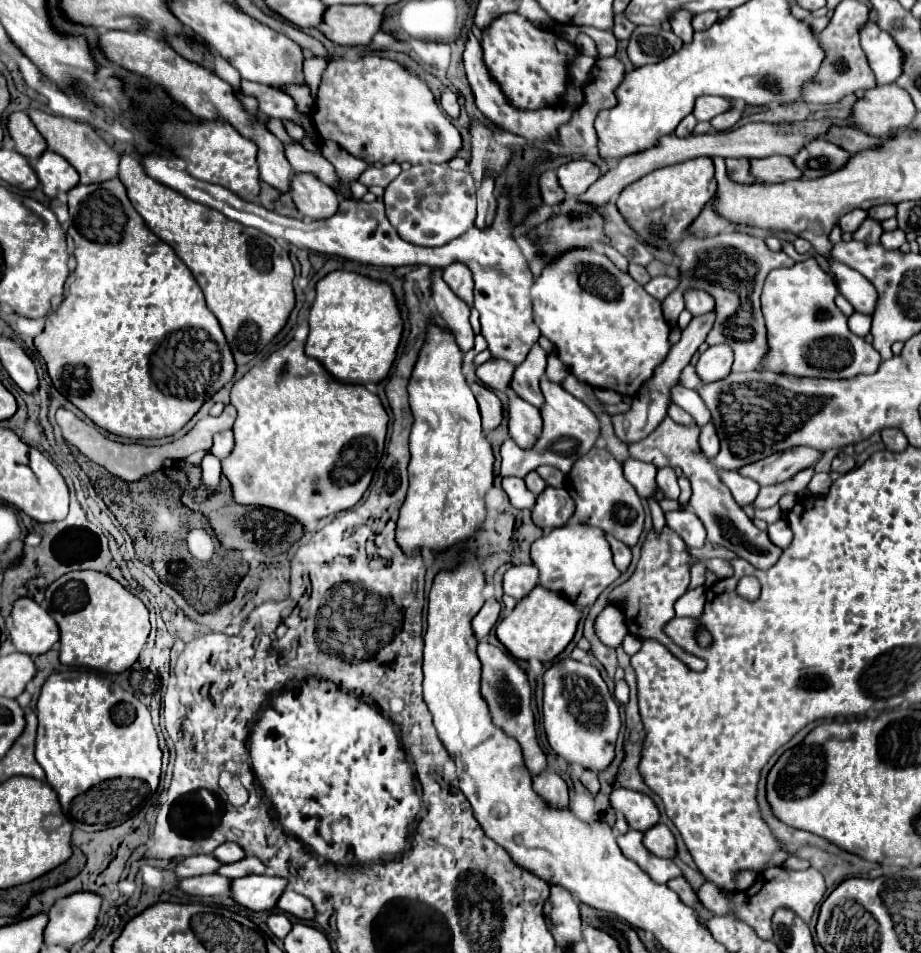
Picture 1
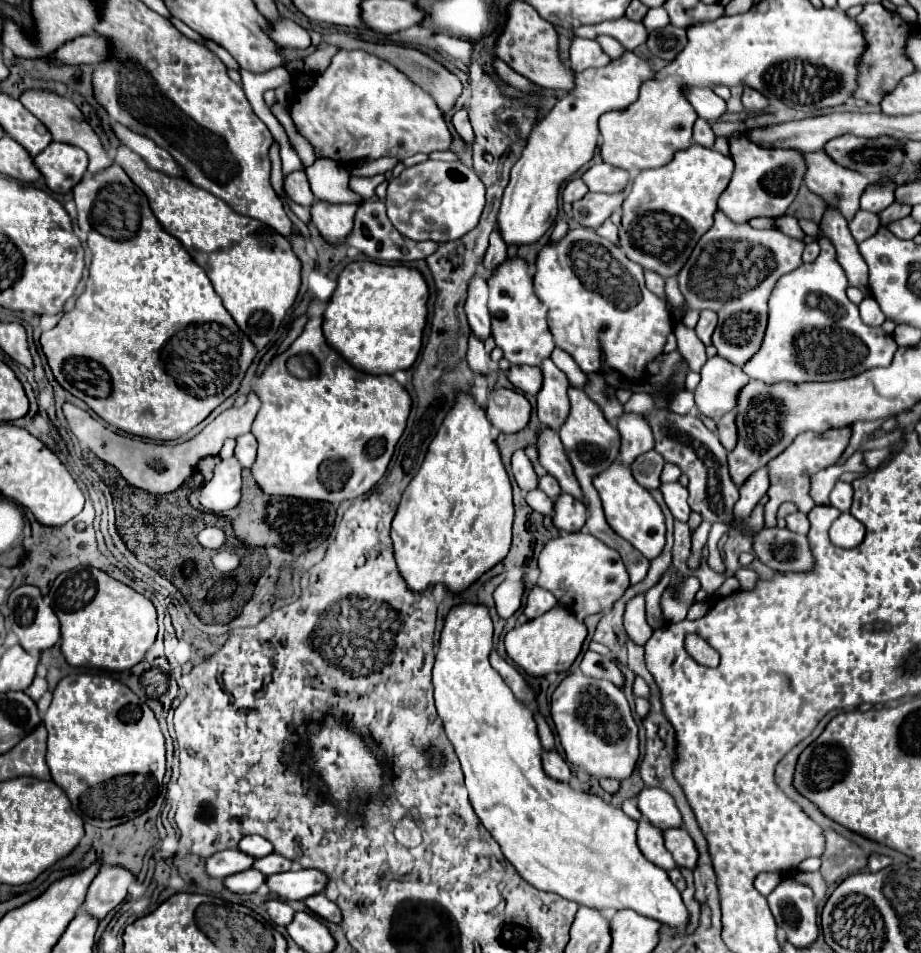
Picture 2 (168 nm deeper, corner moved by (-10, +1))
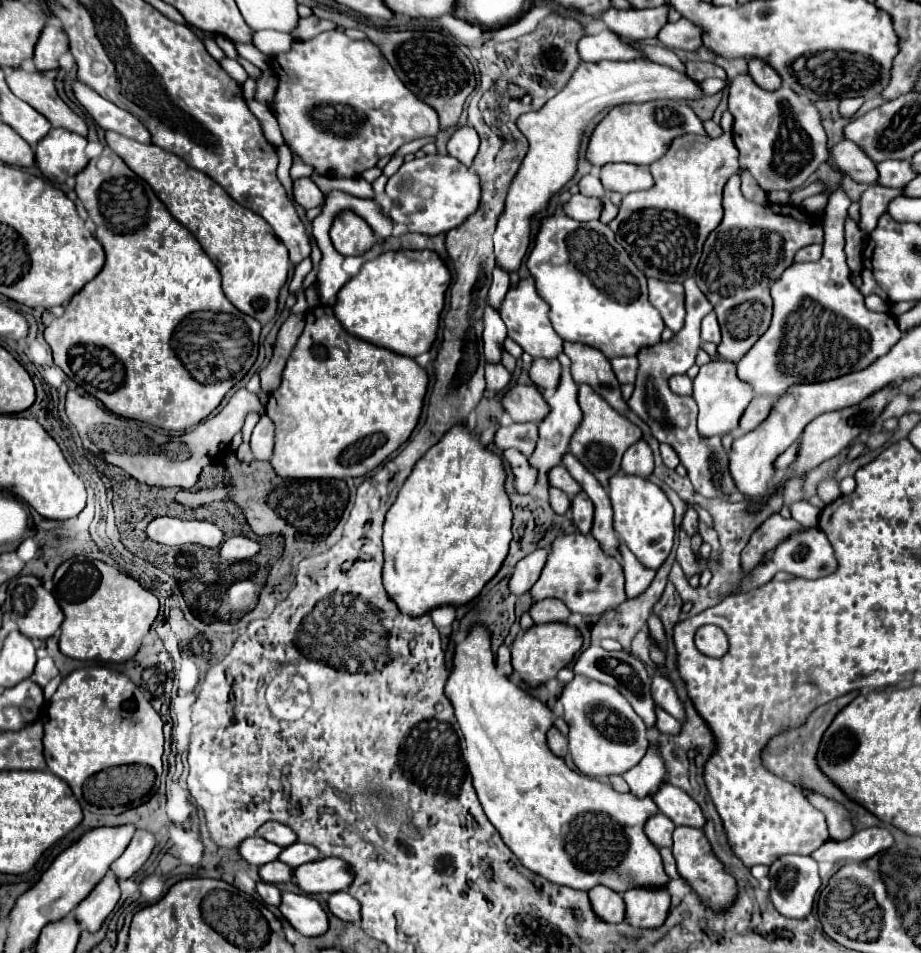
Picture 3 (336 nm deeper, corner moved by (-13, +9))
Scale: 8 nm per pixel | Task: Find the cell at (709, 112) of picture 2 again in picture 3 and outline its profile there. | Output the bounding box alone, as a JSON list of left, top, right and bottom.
[493,59,703,273]

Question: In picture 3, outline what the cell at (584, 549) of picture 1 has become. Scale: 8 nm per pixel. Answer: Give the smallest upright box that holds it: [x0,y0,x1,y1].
[529,533,627,615]

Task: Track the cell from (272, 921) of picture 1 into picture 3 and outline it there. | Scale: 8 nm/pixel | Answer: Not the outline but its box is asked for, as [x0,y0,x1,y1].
[257,881,281,907]

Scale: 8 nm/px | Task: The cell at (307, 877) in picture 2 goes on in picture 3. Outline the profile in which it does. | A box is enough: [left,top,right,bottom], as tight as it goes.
[295,857,353,893]

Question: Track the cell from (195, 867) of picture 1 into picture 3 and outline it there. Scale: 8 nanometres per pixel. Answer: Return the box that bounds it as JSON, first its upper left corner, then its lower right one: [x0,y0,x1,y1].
[239,837,283,865]

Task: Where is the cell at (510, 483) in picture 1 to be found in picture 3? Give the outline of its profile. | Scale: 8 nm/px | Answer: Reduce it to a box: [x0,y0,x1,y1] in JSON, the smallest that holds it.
[549,487,571,515]

